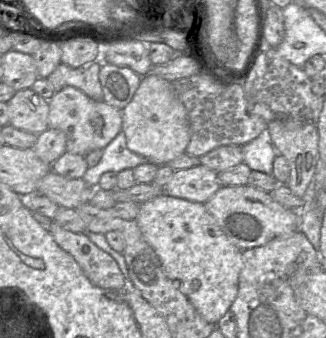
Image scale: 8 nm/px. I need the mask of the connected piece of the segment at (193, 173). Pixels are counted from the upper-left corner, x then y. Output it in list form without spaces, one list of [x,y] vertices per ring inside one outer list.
[[[198,165],[175,171],[170,182],[163,187],[163,193],[172,197],[205,204],[221,187],[222,183],[218,178],[218,173],[204,165]]]

